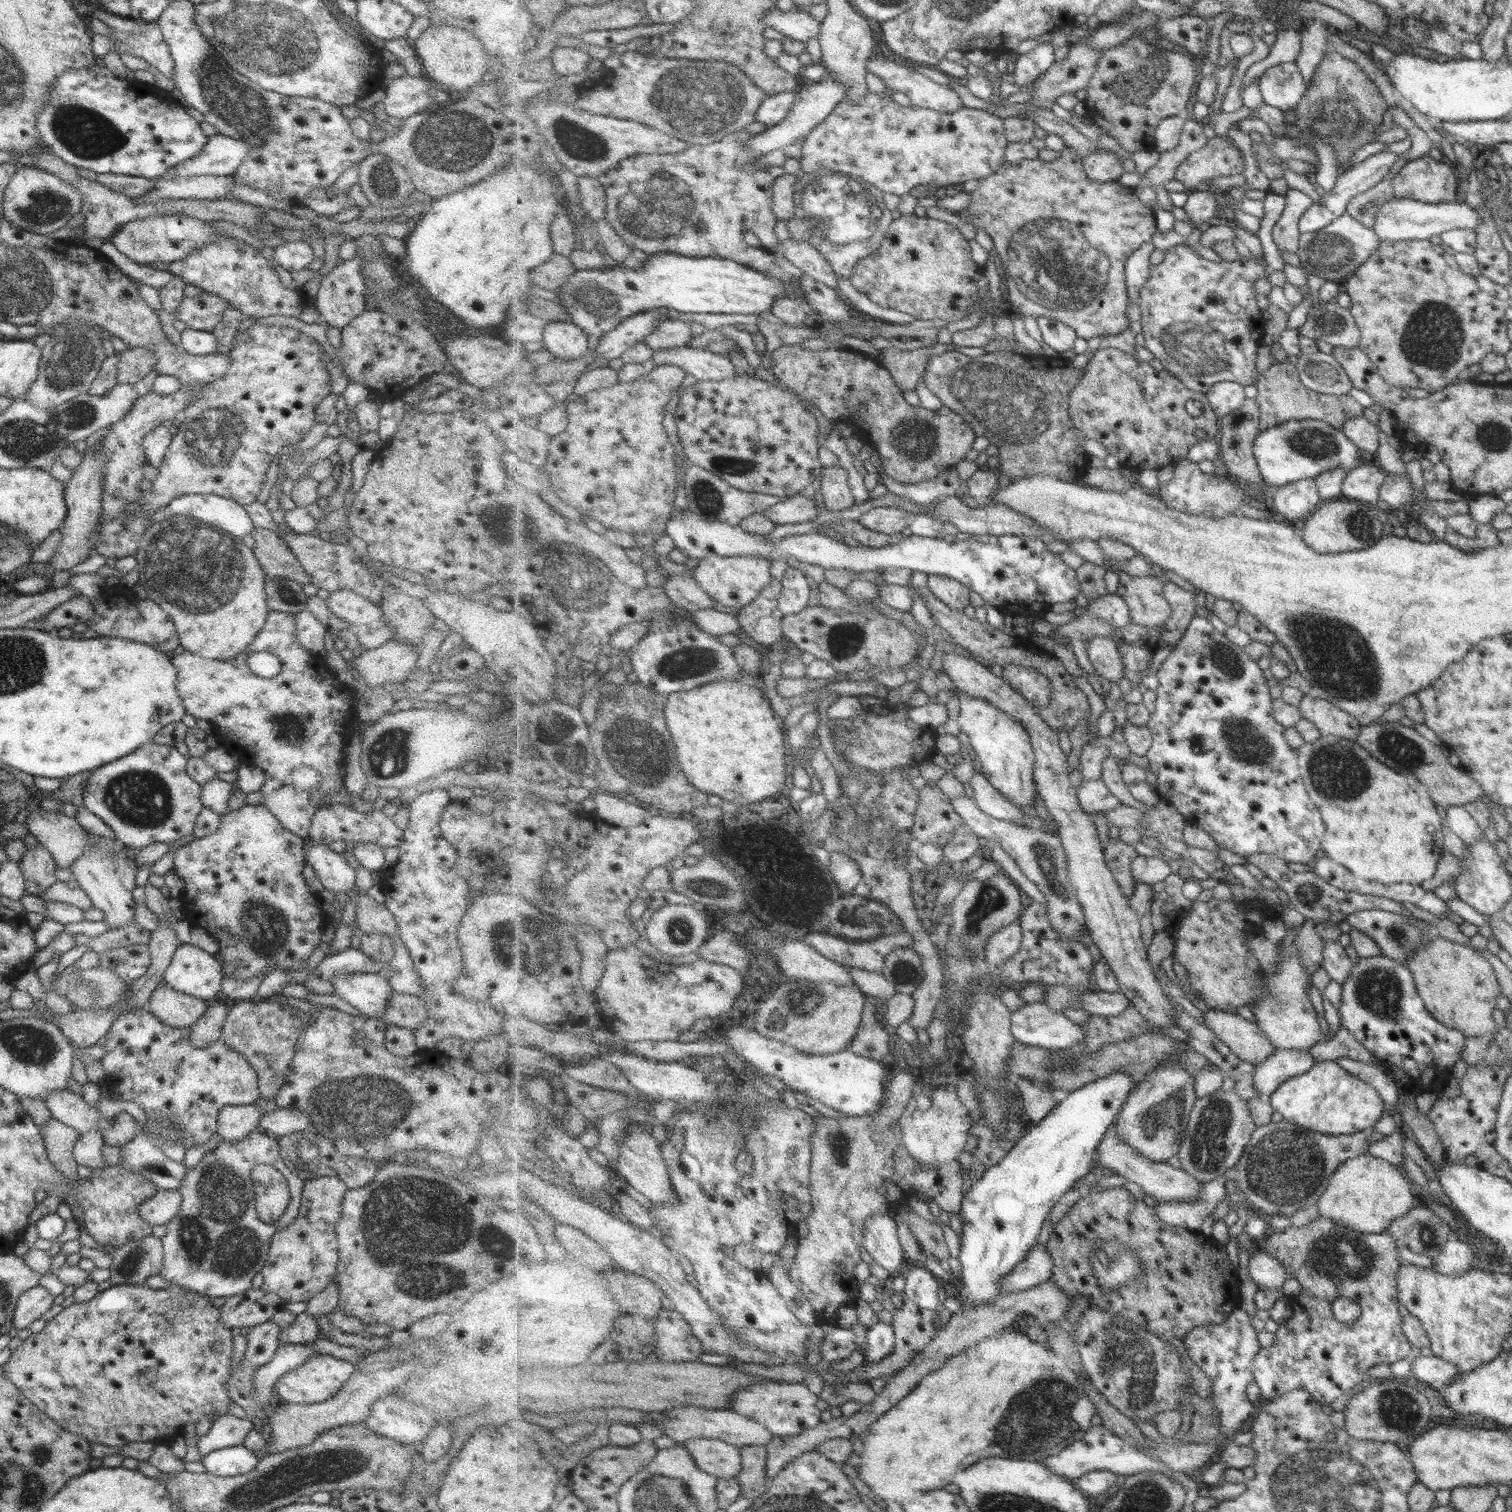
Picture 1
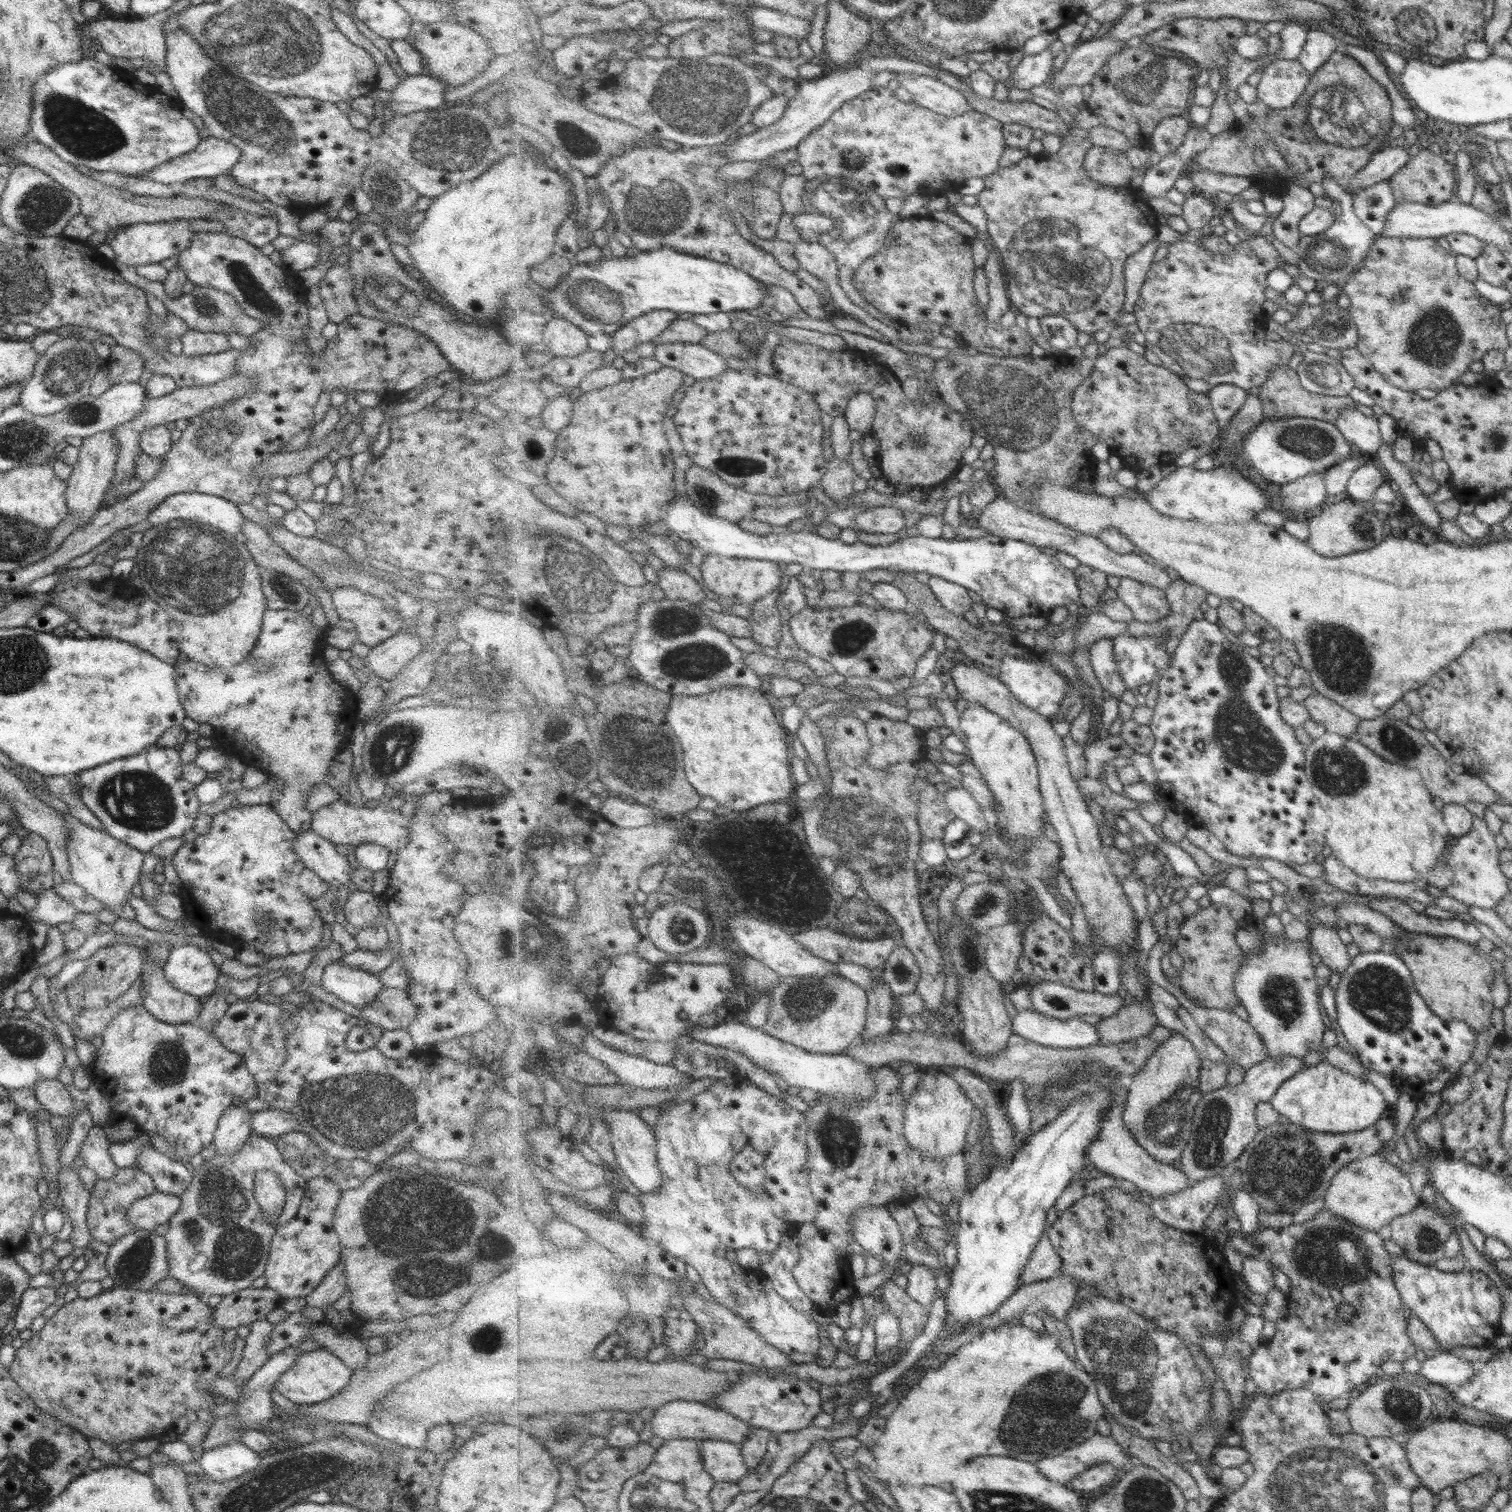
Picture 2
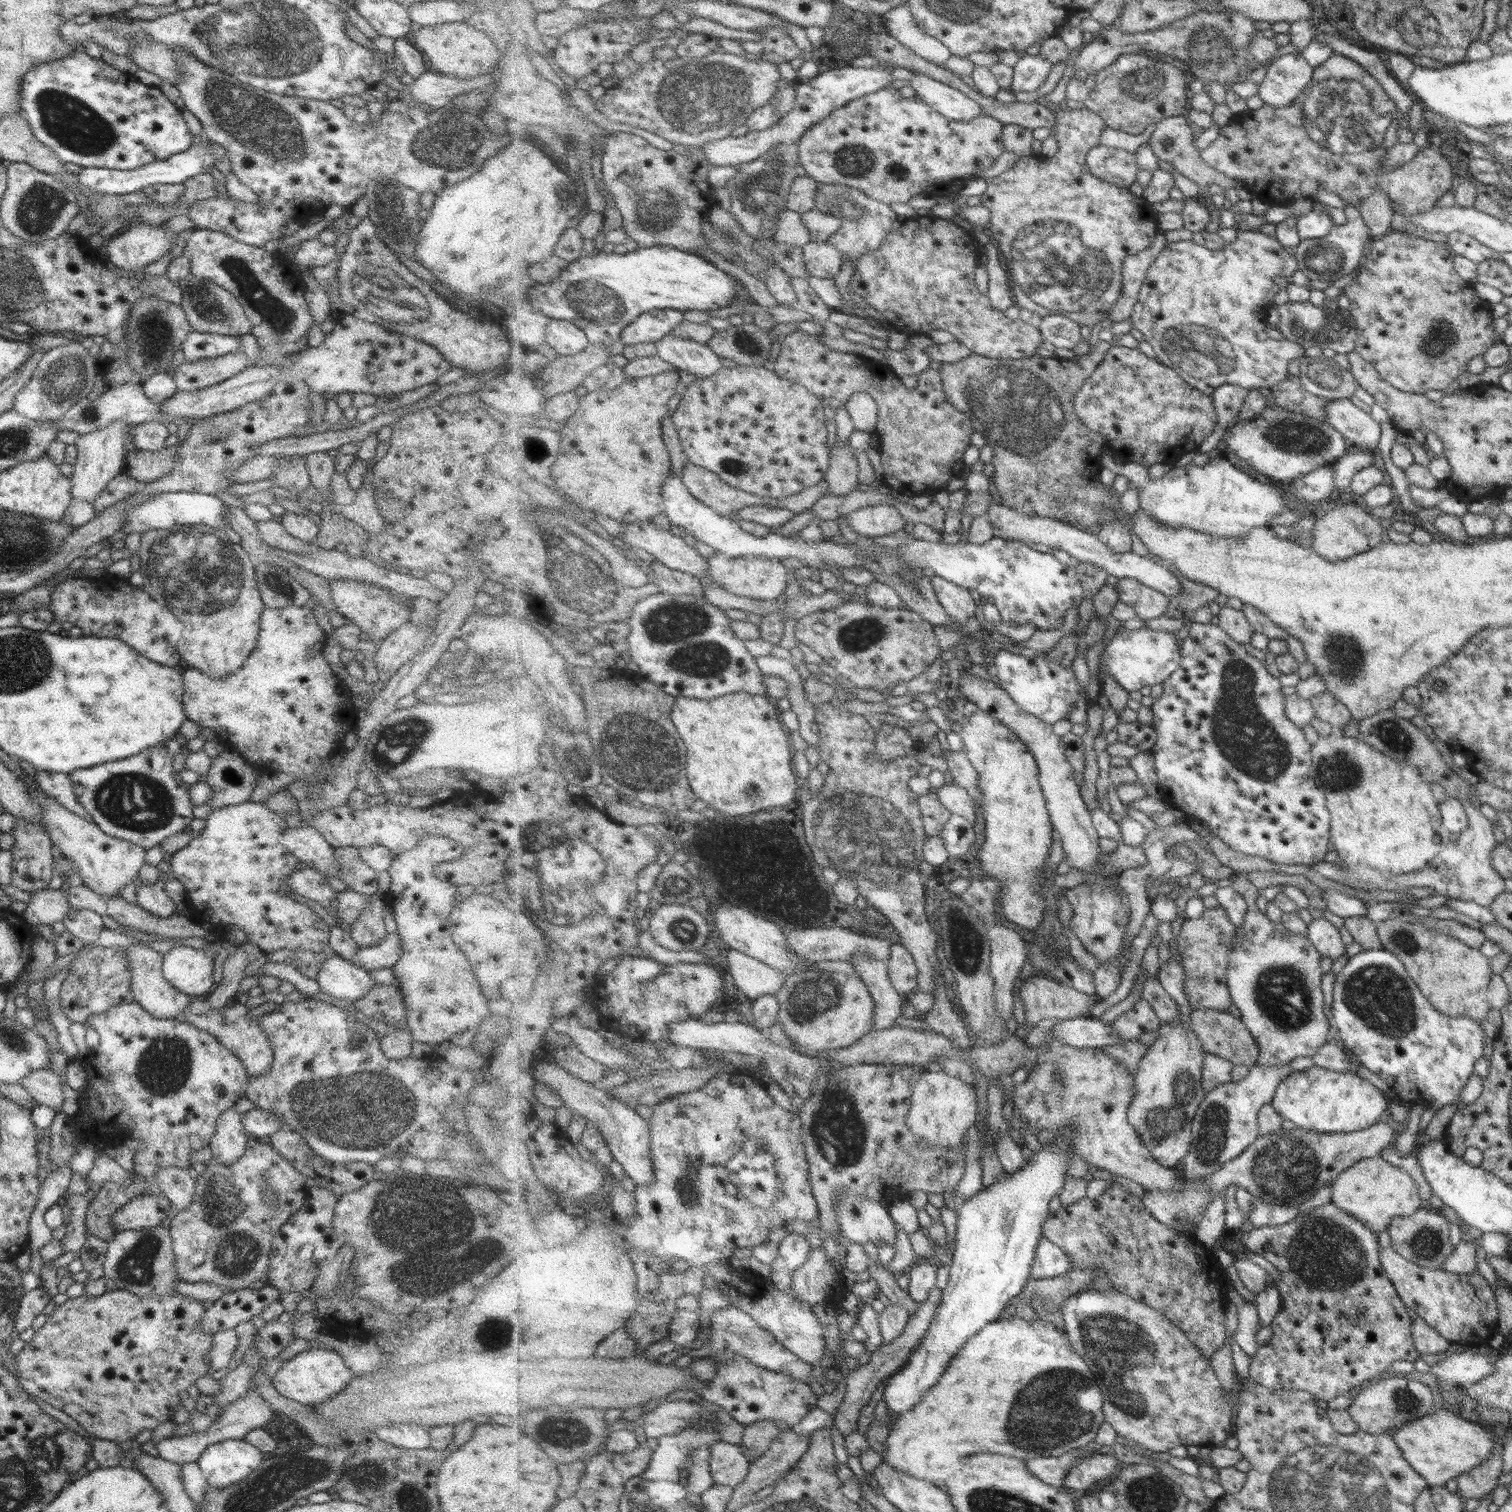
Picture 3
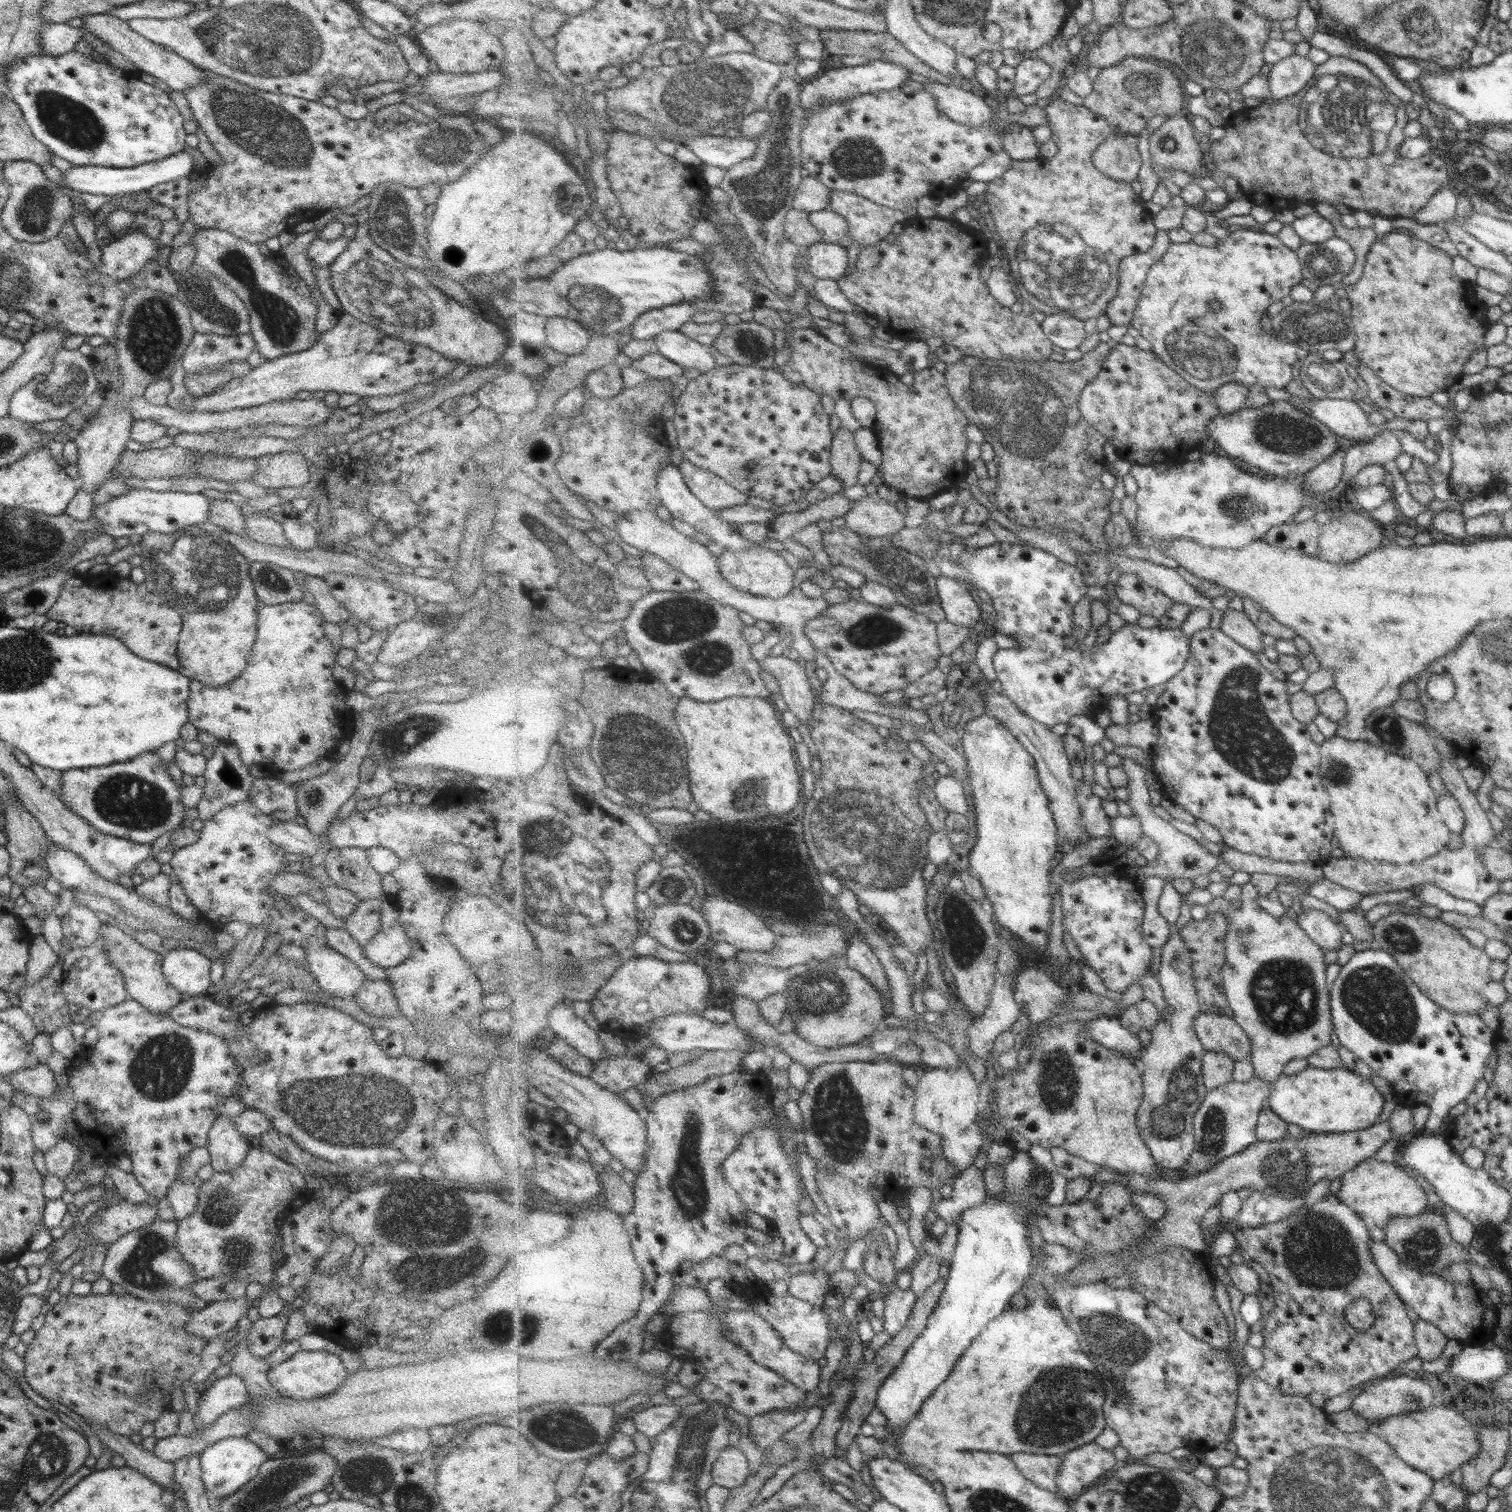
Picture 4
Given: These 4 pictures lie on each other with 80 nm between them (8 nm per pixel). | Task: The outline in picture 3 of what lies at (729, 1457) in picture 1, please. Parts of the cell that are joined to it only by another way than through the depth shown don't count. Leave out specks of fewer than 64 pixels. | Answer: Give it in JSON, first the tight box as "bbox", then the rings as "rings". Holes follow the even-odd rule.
{"bbox":[711,1440,751,1487],"rings":[[[720,1440],[713,1446],[711,1470],[717,1484],[735,1487],[742,1485],[751,1474],[751,1464],[741,1444]]]}

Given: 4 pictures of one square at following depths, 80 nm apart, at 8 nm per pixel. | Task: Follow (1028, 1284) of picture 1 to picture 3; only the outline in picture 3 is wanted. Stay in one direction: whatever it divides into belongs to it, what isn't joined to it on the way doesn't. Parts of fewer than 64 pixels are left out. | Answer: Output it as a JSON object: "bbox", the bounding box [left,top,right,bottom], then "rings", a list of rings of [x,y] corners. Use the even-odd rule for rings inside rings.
{"bbox":[1032,1237,1074,1279],"rings":[[[1048,1237],[1040,1241],[1035,1266],[1032,1268],[1032,1279],[1057,1278],[1074,1268],[1073,1260],[1066,1251]]]}

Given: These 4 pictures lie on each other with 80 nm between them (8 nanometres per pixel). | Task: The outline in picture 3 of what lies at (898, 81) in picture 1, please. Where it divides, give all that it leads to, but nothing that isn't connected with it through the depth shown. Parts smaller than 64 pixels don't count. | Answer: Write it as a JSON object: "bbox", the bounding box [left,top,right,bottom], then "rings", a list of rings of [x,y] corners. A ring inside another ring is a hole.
{"bbox":[909,73,985,122],"rings":[[[915,73],[909,82],[922,102],[926,102],[933,110],[948,119],[972,122],[985,114],[984,108],[976,100],[972,100],[962,90],[940,80],[922,73]]]}

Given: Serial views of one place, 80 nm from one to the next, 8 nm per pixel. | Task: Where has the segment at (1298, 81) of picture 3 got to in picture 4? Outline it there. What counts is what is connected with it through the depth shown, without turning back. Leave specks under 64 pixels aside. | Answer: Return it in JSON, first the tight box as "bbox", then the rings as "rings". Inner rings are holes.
{"bbox":[1268,56,1316,102],"rings":[[[1304,56],[1290,57],[1272,66],[1268,77],[1272,100],[1284,102],[1306,91],[1306,86],[1314,77],[1316,65]]]}

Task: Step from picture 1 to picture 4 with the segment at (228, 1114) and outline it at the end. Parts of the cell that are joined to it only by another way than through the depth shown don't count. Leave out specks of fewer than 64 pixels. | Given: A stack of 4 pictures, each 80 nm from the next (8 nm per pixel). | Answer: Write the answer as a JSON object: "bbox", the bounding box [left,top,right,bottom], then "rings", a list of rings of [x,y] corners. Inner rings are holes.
{"bbox":[208,1116,253,1172],"rings":[[[220,1116],[208,1132],[209,1165],[215,1172],[229,1172],[240,1166],[253,1144],[251,1139],[236,1130],[233,1119]]]}

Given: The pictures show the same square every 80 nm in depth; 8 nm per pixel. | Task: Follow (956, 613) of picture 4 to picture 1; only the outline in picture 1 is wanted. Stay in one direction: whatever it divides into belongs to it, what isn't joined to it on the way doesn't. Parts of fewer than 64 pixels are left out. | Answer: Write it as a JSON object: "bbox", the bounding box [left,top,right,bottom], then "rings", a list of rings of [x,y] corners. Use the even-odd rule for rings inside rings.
{"bbox":[928,575,973,610],"rings":[[[930,575],[928,587],[936,594],[936,597],[958,610],[964,610],[972,604],[970,594],[973,591],[953,577]]]}

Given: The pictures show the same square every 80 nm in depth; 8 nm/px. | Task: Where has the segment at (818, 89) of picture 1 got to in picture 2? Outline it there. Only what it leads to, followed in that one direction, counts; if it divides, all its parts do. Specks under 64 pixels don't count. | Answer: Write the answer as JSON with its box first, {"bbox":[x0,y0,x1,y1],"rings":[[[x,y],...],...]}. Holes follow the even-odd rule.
{"bbox":[725,68,876,163],"rings":[[[863,68],[839,69],[822,78],[801,81],[800,86],[793,93],[790,108],[782,120],[776,124],[762,127],[749,135],[745,135],[744,130],[740,130],[742,137],[725,150],[725,156],[729,156],[734,163],[763,161],[773,157],[777,152],[799,147],[805,138],[832,119],[832,116],[841,110],[842,106],[872,91],[874,73],[876,74],[876,72],[868,72]]]}

